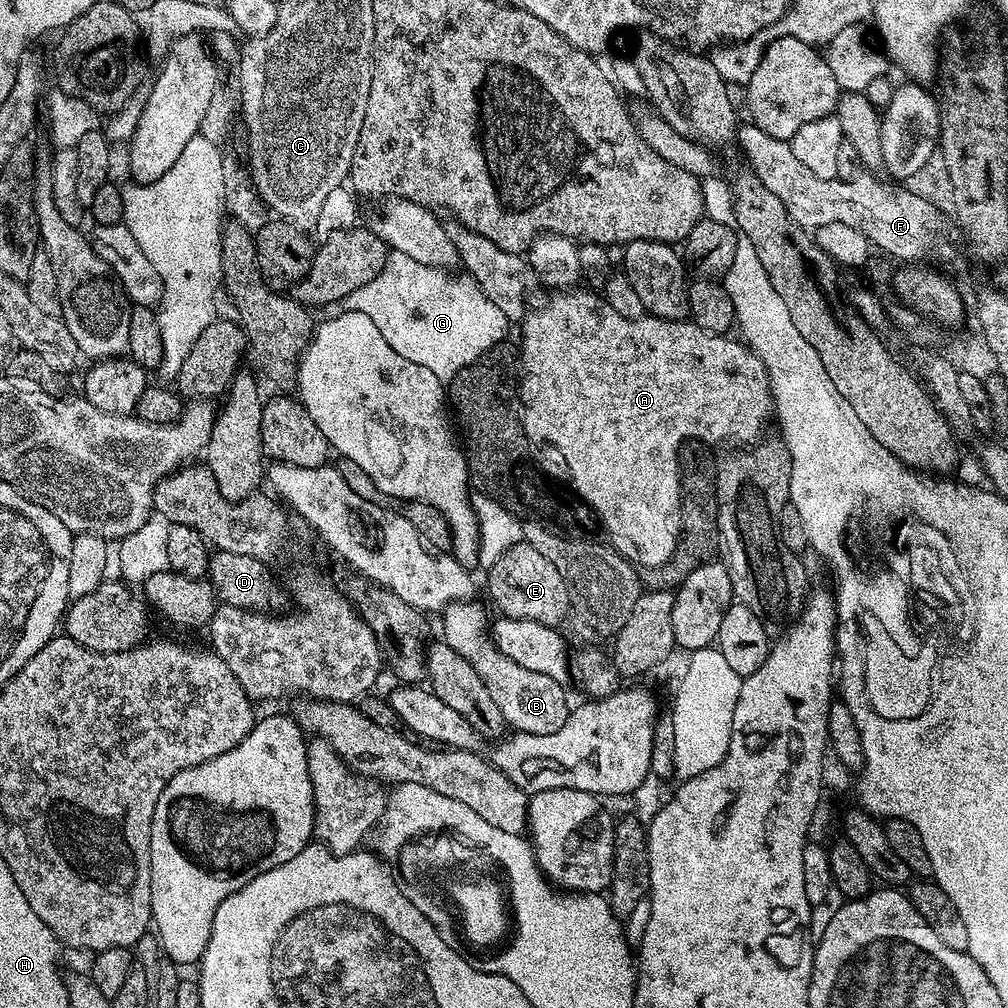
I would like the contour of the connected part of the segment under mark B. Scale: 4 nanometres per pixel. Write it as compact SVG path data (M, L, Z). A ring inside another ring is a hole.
M474 600L456 601L444 609L440 618L443 641L478 671L490 692L490 698L494 698L498 710L502 710L505 725L530 734L554 734L554 730L562 730L570 711L568 696L564 693L565 685L555 682L546 674L518 666L510 657L498 651L491 640L486 612L476 603Z

